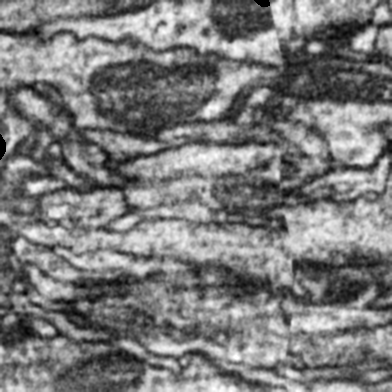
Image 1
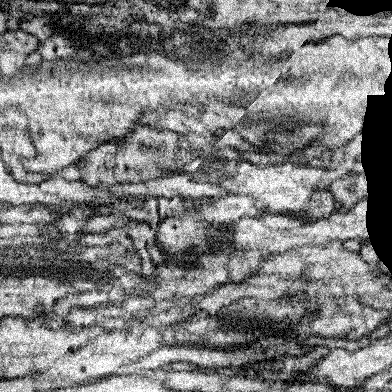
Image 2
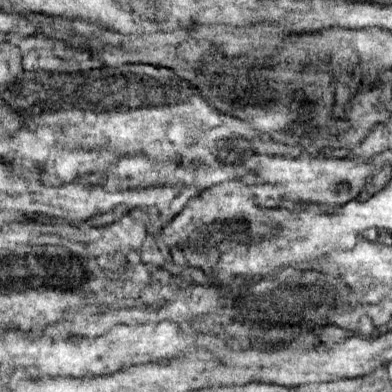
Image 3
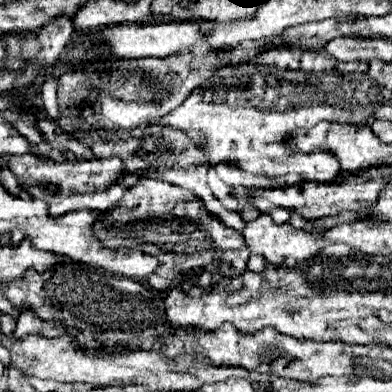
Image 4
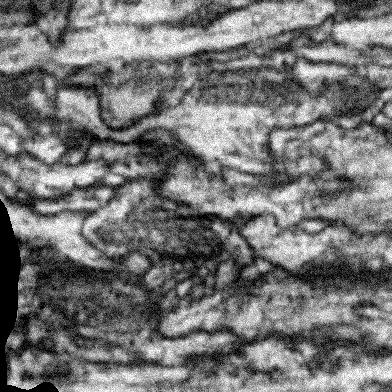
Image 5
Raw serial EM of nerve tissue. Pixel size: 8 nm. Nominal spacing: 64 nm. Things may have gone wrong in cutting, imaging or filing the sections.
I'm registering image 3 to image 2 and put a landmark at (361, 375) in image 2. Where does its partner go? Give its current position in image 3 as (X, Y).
(378, 364)

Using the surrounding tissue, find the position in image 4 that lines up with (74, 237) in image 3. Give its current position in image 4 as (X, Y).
(317, 237)

